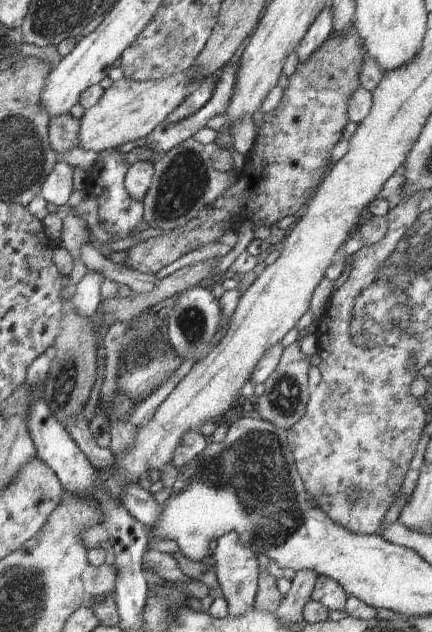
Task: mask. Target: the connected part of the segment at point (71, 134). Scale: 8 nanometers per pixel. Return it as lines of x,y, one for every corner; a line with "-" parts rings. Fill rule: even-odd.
66,113
49,119
49,141
54,152
64,154
66,150
78,148
79,120

